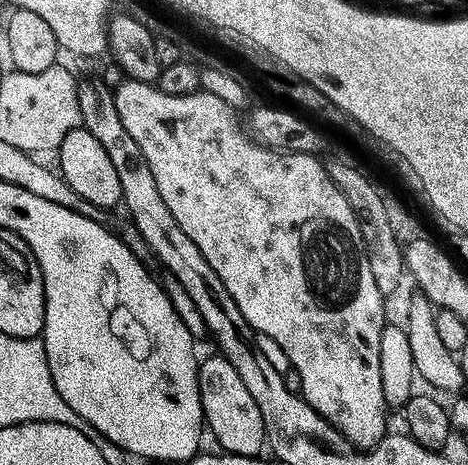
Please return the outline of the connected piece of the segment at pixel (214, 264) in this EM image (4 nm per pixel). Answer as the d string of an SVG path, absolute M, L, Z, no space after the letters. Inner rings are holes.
M125 78L124 84L116 91L116 103L114 109L126 125L126 133L138 141L138 149L146 157L146 165L150 165L150 173L154 173L154 181L158 185L158 193L162 193L162 201L174 213L174 221L182 225L182 233L198 245L202 257L210 261L210 269L222 277L222 285L234 297L234 305L246 317L246 321L252 326L253 332L269 335L286 353L291 370L296 370L300 378L299 394L315 411L326 421L336 426L354 446L361 449L373 447L378 440L384 438L384 410L386 404L382 393L382 369L378 365L378 345L382 341L382 329L386 326L384 317L384 296L381 295L378 285L374 285L374 273L370 273L370 261L368 252L364 250L364 238L360 232L360 223L356 219L354 209L346 201L346 197L334 185L334 181L328 176L327 166L319 163L317 156L291 154L287 151L272 150L257 141L247 130L240 128L240 119L237 108L232 107L220 95L212 95L209 91L200 89L195 94L174 96L162 93L151 83L143 83L137 79Z

